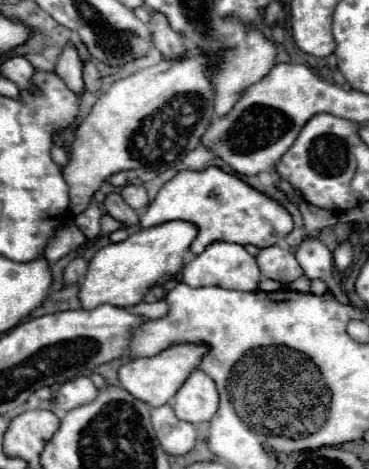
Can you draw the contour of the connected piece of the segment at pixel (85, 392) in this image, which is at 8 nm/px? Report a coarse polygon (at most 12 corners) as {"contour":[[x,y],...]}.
{"contour":[[80,376],[64,382],[54,398],[60,410],[74,410],[96,398],[96,386]]}

